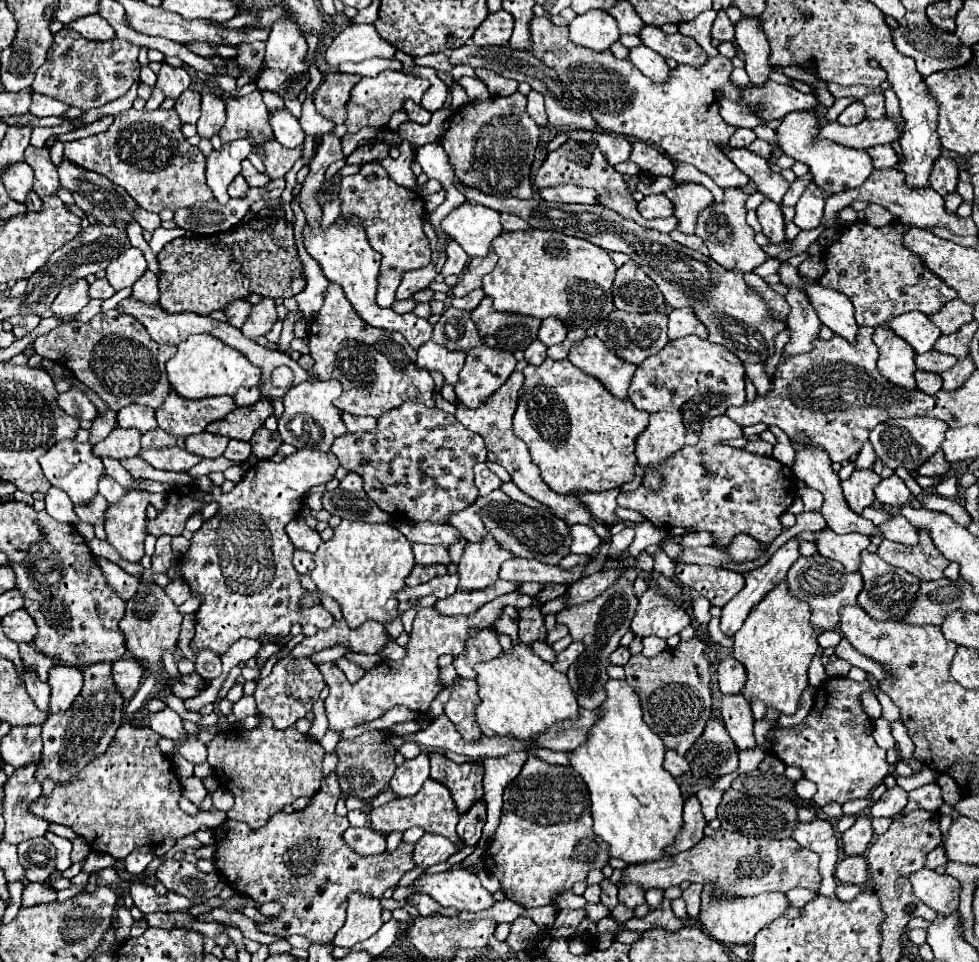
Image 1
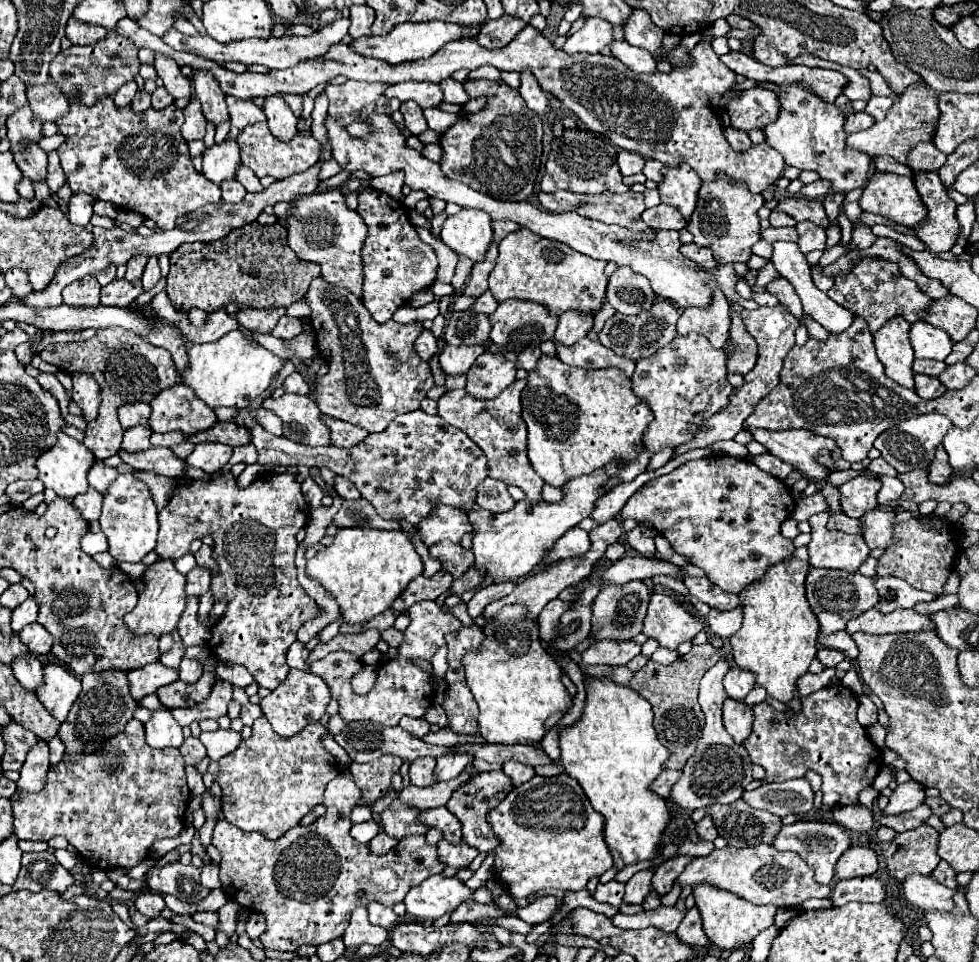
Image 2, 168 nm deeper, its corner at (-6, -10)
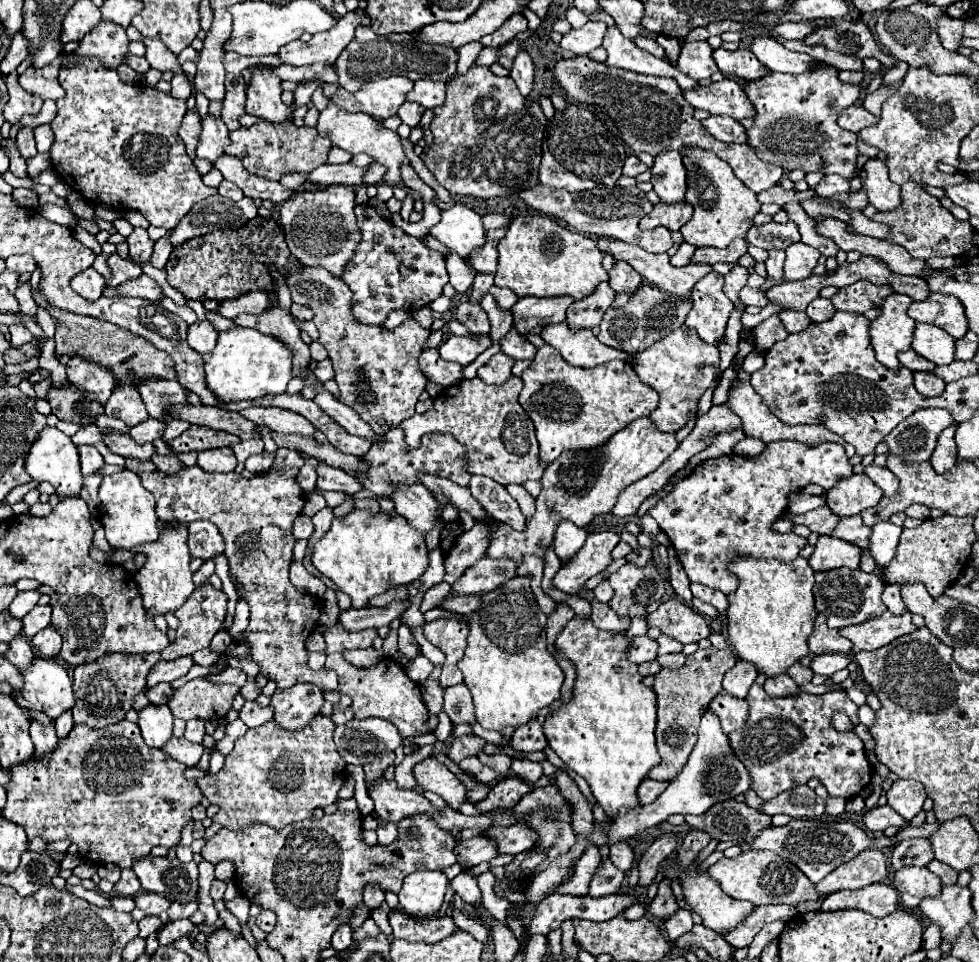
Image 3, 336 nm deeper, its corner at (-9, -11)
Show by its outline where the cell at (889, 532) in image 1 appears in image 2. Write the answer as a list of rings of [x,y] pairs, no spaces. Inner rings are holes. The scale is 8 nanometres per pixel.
[[[873,509],[861,517],[861,523],[865,527],[863,539],[871,549],[887,549],[891,543],[895,543],[893,527],[895,527],[895,511],[881,511]]]

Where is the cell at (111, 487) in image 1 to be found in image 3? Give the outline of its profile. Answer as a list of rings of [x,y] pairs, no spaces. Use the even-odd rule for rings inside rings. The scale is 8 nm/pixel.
[[[80,446],[80,466],[84,474],[96,474],[102,464],[104,460],[94,446]]]

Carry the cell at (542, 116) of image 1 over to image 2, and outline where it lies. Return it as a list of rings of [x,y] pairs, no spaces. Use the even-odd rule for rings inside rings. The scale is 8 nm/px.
[[[529,71],[521,73],[521,87],[519,87],[521,97],[525,99],[527,107],[533,109],[539,117],[543,117],[549,111],[547,99],[545,99],[545,91],[539,87],[537,79],[533,79],[533,75]]]

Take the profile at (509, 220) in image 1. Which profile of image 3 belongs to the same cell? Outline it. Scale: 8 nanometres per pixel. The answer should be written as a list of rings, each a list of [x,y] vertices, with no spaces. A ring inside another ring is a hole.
[[[490,212],[490,214],[482,216],[482,222],[484,222],[484,228],[486,230],[494,230],[494,228],[500,228],[500,226],[508,226],[510,224],[510,218],[504,216],[504,214]]]

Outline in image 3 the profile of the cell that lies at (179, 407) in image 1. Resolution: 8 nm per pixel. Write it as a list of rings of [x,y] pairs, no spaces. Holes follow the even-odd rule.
[[[148,378],[136,384],[150,418],[166,420],[166,410],[174,404],[186,404],[186,388],[180,386],[178,380],[162,380]]]

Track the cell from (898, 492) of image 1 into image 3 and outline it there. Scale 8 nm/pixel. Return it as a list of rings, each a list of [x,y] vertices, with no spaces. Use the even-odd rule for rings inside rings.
[[[872,462],[870,466],[864,468],[864,474],[866,474],[872,482],[876,482],[876,484],[880,486],[880,490],[884,492],[884,496],[896,494],[896,490],[898,490],[898,480],[896,480],[896,476],[894,476],[888,468],[876,466],[876,464]]]

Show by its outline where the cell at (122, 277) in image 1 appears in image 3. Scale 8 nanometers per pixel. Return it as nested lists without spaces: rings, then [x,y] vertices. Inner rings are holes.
[[[134,228],[134,232],[126,238],[126,242],[130,246],[130,256],[136,264],[150,260],[154,242],[148,238],[148,232],[144,228]]]

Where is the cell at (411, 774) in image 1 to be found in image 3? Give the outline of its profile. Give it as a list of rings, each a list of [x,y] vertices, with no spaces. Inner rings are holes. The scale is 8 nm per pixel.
[[[474,734],[462,736],[462,738],[456,738],[456,740],[454,740],[454,744],[452,744],[448,756],[450,756],[450,760],[460,762],[460,760],[464,760],[464,758],[468,758],[468,756],[478,754],[484,746],[486,746],[486,740],[474,736]]]

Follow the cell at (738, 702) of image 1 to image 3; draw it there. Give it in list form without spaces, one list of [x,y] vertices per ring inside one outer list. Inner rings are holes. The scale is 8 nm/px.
[[[720,692],[720,696],[716,696],[716,700],[712,700],[708,710],[718,716],[722,730],[726,734],[740,728],[748,718],[748,702],[734,698],[732,694],[726,694],[726,692]]]

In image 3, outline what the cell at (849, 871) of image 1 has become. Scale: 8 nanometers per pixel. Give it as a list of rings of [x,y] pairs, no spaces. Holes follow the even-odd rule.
[[[872,884],[860,890],[840,890],[822,900],[822,910],[858,908],[876,918],[898,910],[898,892],[888,884]]]

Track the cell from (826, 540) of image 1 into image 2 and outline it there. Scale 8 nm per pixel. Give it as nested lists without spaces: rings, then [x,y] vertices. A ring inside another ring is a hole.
[[[815,513],[809,517],[811,523],[811,543],[809,563],[813,567],[843,569],[855,573],[859,565],[869,557],[869,547],[861,535],[847,535],[841,531],[827,529],[829,513]]]

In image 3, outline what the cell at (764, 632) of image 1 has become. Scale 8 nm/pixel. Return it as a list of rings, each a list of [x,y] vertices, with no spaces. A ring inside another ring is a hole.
[[[736,556],[728,562],[728,570],[732,570],[740,584],[738,588],[728,594],[728,610],[726,610],[726,634],[728,642],[738,654],[738,658],[752,662],[760,672],[766,676],[784,674],[786,668],[796,664],[802,656],[808,654],[806,640],[812,634],[812,626],[816,620],[816,608],[814,608],[814,570],[804,558],[796,558],[792,562],[780,562],[780,560],[760,560],[752,556]]]

